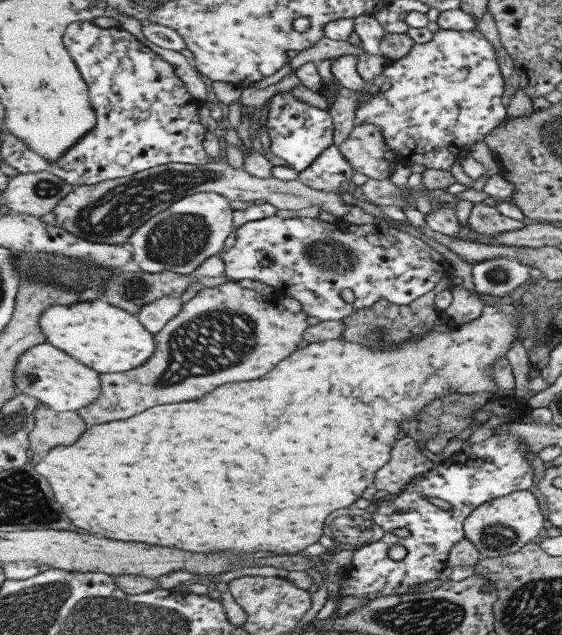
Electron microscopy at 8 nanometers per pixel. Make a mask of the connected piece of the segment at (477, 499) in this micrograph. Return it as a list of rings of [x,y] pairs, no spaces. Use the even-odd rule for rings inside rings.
[[[496,434],[479,443],[470,444],[466,439],[460,450],[455,451],[442,465],[433,465],[429,472],[423,473],[420,477],[412,480],[398,495],[408,503],[407,511],[395,511],[390,515],[373,514],[378,525],[385,529],[385,536],[376,543],[361,547],[355,550],[351,564],[344,568],[345,578],[341,585],[339,597],[364,597],[368,602],[370,599],[378,599],[384,595],[402,595],[403,593],[414,593],[419,583],[429,583],[443,576],[442,571],[446,569],[449,561],[449,553],[463,539],[465,539],[465,521],[474,508],[486,504],[495,497],[504,497],[514,491],[528,489],[532,483],[532,465],[525,459],[524,444],[521,439],[512,435]],[[428,497],[443,499],[451,505],[451,510],[442,510],[440,507],[430,503]],[[406,528],[410,536],[407,538],[398,537],[392,531]],[[392,545],[402,545],[407,554],[401,560],[394,560],[388,557],[388,549]]]

